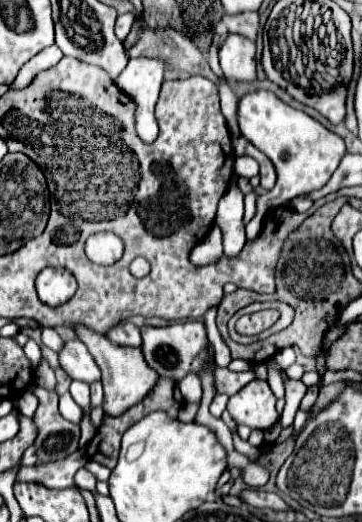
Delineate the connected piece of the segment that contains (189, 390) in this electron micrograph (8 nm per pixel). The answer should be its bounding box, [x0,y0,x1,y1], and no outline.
[178,374,202,404]

